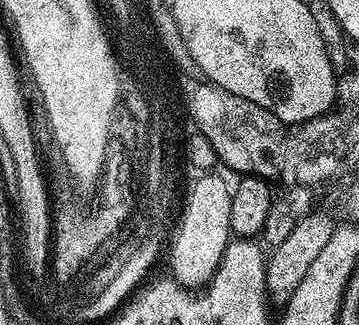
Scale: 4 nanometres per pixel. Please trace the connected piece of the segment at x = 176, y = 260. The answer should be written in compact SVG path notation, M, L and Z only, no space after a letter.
M200 175L191 182L184 200L184 210L171 234L172 241L170 237L171 276L193 291L207 285L209 279L216 274L216 268L226 251L232 233L230 227L232 189L222 178L214 176Z

